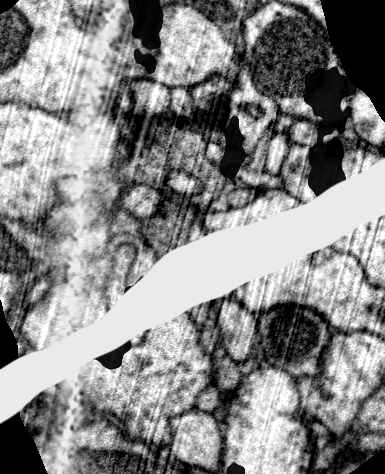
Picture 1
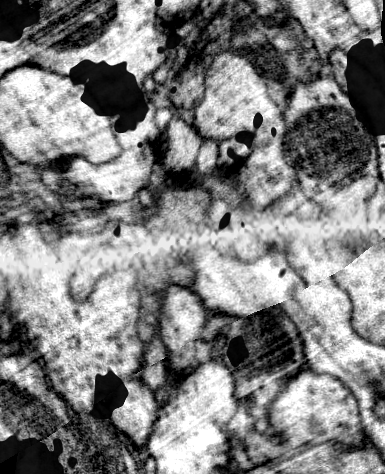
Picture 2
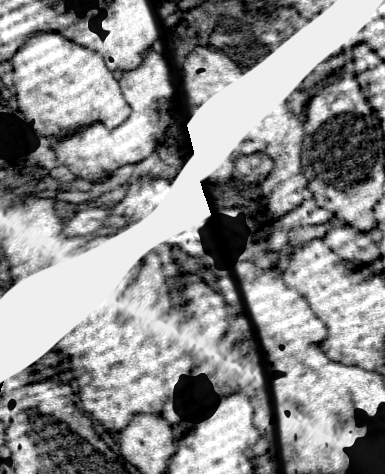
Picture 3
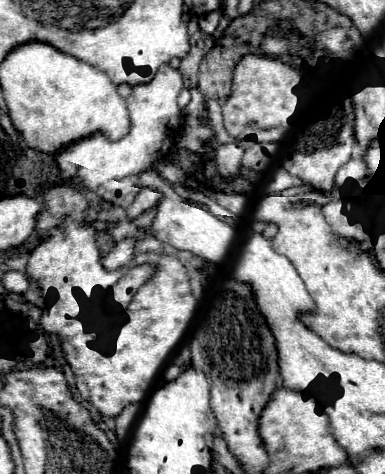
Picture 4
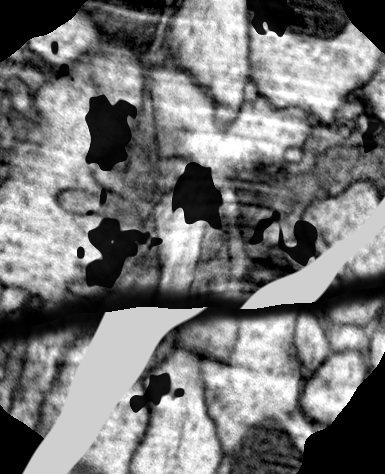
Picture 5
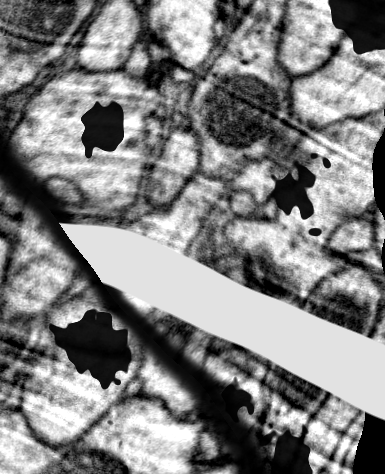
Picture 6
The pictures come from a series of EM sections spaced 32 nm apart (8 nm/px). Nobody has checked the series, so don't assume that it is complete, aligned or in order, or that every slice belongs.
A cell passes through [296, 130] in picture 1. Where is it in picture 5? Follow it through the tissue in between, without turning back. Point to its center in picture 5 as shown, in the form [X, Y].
[310, 341]

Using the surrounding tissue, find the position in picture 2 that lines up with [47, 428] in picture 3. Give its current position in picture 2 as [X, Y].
[27, 412]

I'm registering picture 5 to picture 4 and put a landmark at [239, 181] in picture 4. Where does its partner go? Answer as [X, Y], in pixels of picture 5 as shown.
[265, 248]

